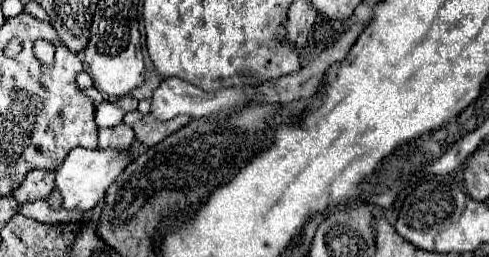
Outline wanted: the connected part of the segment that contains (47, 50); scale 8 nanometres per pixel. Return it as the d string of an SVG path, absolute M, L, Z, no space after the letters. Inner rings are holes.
M40 40L34 44L34 56L44 64L44 66L52 66L54 60L54 46L50 46L48 42Z

